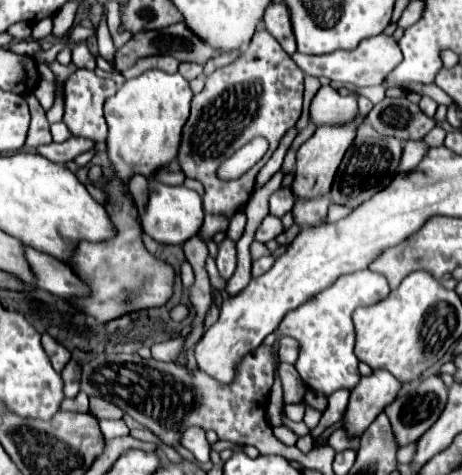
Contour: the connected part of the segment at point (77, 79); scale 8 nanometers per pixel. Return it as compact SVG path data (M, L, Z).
M76 70L64 84L64 122L74 136L90 138L94 142L106 142L108 128L104 120L104 102L116 94L116 84L112 76L98 76L94 70Z

